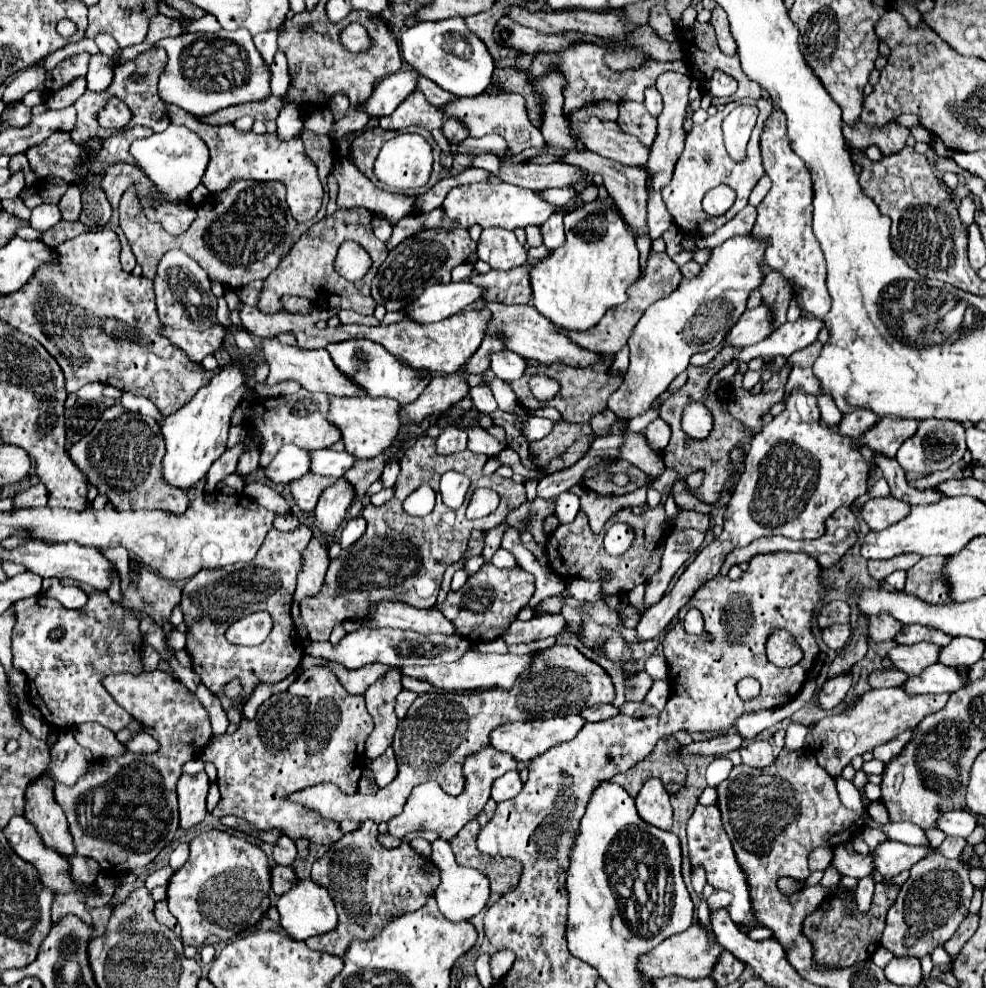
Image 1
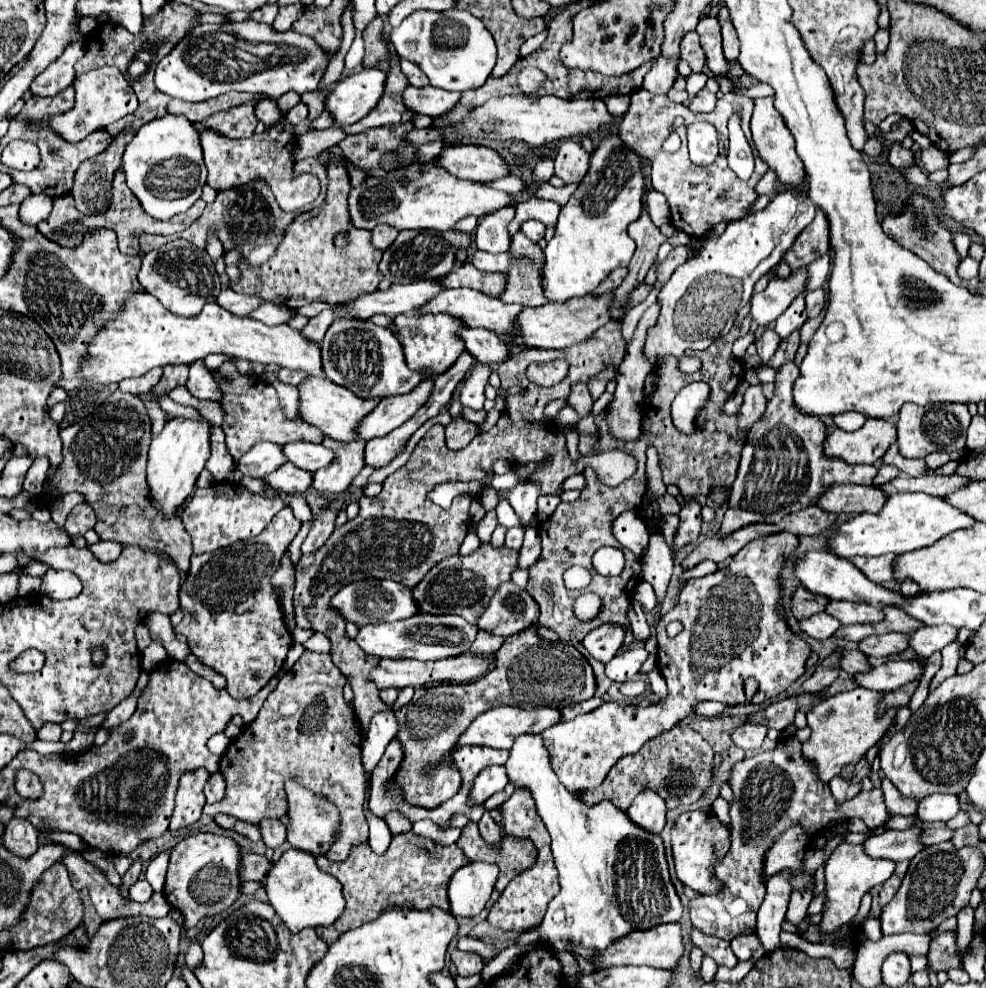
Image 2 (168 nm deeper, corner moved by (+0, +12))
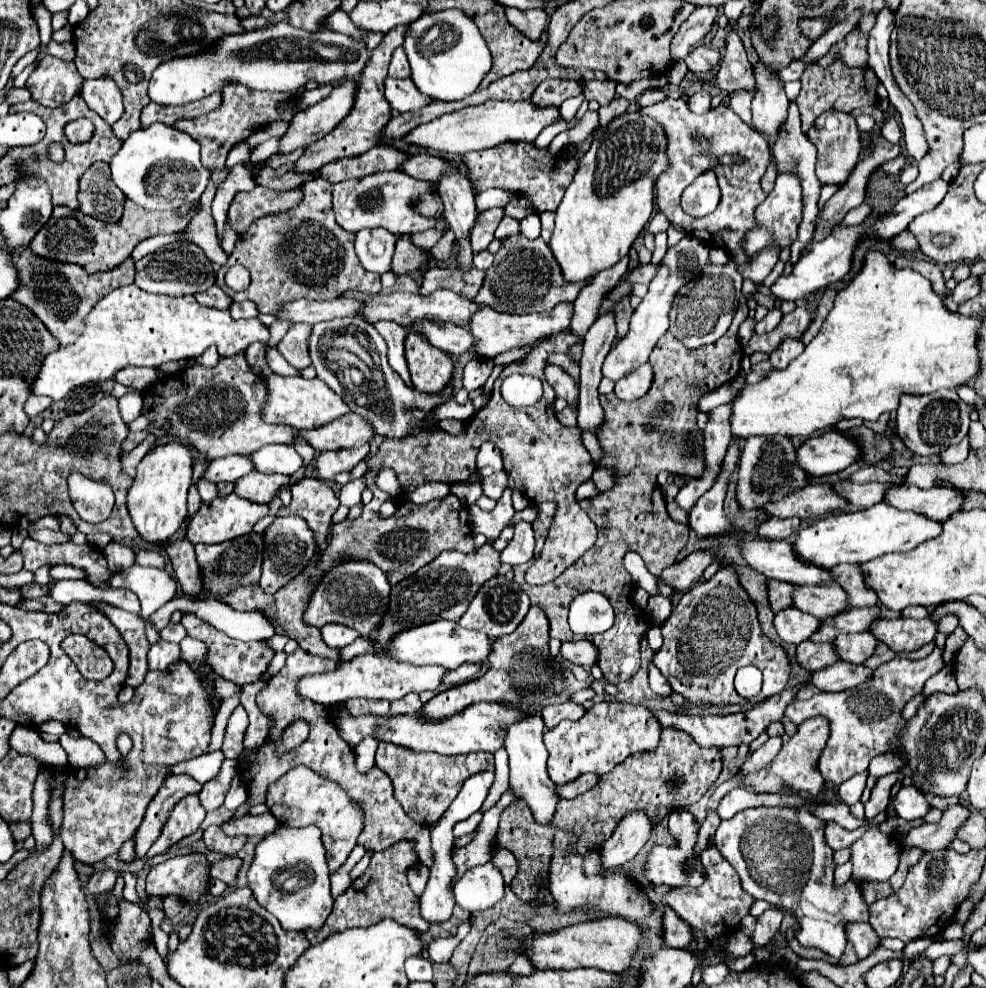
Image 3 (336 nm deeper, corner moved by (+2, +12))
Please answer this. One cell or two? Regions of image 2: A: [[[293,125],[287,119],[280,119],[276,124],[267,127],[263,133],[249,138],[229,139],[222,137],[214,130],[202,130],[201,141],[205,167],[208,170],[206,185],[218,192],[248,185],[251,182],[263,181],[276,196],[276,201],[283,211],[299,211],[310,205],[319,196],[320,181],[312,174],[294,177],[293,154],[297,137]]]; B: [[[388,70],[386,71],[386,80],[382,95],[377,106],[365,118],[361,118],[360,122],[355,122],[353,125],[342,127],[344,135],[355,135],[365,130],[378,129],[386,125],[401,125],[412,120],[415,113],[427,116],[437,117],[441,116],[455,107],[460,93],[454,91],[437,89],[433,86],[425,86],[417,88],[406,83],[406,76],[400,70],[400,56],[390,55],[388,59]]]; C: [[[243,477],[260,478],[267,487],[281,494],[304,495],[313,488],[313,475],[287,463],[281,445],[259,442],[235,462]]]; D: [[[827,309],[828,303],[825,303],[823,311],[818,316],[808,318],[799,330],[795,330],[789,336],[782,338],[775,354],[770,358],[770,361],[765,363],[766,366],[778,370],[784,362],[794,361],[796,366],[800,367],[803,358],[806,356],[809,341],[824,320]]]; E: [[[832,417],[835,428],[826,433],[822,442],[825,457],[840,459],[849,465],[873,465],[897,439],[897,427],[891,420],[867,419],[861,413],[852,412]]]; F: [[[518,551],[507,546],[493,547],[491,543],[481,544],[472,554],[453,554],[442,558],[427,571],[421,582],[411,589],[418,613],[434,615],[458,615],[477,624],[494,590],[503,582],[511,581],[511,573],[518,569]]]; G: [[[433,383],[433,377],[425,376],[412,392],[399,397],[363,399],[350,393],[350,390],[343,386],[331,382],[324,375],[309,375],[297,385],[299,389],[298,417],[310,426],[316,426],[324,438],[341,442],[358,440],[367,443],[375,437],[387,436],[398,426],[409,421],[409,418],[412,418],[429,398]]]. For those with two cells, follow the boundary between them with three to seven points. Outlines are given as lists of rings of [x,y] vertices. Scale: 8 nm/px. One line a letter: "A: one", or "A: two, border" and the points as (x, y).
A: one
B: two, border (408, 86), (402, 92), (401, 98), (403, 104), (414, 113)
C: two, border (286, 461), (274, 469), (262, 479)
D: two, border (799, 330), (799, 342), (794, 360)
E: two, border (868, 419), (860, 427), (852, 431), (835, 427)
F: one
G: two, border (380, 399), (353, 427), (353, 436), (356, 439)

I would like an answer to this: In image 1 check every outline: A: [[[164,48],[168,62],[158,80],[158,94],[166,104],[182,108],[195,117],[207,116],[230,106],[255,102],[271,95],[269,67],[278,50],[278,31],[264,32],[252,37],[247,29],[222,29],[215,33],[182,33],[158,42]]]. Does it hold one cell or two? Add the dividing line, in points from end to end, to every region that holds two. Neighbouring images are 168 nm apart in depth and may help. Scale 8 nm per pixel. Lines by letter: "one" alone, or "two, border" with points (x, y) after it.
A: two, border (253, 37), (254, 46), (268, 67)

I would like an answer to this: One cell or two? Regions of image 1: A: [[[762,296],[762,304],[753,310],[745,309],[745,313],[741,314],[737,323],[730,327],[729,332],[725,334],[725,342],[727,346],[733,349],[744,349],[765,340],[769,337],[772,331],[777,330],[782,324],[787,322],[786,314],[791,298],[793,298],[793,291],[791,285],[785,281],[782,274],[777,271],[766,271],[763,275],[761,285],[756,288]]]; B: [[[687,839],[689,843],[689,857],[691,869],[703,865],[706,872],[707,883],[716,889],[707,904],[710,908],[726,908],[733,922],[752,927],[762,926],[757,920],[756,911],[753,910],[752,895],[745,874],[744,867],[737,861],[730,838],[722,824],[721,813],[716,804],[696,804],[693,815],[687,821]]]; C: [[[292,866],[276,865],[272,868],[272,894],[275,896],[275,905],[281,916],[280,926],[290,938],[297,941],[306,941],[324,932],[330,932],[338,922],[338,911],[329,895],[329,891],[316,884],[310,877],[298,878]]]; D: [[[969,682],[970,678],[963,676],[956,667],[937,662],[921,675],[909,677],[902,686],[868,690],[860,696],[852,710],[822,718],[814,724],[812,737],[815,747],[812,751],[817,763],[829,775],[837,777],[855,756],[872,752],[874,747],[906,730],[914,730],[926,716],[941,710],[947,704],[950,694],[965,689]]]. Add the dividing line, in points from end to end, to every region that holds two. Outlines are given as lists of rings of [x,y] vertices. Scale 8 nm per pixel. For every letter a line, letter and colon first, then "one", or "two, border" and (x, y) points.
A: two, border (762, 304), (770, 311), (772, 330)
B: two, border (716, 889), (725, 889), (732, 895), (732, 899), (726, 908)
C: two, border (300, 879), (291, 889), (275, 898)
D: two, border (903, 685), (909, 692), (945, 692), (949, 695)

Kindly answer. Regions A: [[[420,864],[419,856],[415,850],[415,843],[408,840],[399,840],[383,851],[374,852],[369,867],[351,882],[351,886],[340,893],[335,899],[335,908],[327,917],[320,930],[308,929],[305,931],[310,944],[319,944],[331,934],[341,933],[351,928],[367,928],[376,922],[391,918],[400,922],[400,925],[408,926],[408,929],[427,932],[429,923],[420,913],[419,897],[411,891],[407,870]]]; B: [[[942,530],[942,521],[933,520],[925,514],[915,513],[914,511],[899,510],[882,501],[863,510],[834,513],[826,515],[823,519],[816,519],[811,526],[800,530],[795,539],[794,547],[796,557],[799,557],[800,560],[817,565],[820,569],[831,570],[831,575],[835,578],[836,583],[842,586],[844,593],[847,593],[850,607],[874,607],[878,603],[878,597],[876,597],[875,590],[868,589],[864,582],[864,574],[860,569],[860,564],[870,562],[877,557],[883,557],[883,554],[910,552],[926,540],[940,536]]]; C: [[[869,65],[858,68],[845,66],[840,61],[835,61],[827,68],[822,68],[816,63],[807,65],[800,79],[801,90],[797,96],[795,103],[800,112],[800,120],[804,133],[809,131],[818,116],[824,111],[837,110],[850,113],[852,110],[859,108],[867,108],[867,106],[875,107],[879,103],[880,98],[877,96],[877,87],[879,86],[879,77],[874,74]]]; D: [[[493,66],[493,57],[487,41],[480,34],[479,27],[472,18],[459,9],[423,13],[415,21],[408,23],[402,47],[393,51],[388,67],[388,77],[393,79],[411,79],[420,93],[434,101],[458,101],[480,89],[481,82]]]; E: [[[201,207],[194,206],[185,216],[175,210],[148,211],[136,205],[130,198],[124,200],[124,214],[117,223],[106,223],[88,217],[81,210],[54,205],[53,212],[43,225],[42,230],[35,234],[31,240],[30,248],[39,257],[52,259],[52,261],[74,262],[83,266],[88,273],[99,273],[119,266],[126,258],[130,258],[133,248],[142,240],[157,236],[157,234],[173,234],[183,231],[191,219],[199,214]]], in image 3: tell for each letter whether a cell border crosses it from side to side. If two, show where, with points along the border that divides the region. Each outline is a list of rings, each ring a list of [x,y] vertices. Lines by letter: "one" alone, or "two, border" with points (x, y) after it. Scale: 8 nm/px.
A: one
B: two, border (859, 565), (855, 562), (844, 562), (834, 565), (830, 569)
C: one
D: two, border (402, 47), (401, 49), (407, 58), (407, 64), (410, 68), (410, 78)
E: one

